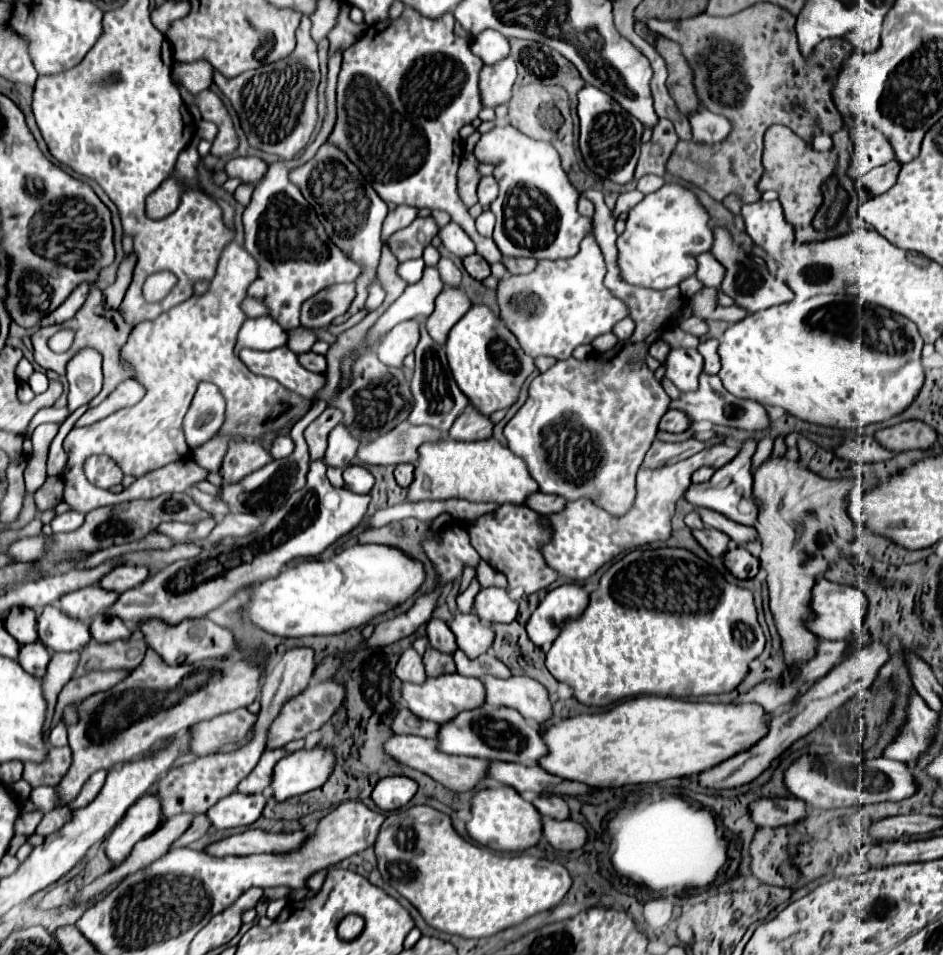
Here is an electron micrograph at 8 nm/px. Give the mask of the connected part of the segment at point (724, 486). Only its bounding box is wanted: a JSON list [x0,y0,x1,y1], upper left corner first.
[684,440,758,526]

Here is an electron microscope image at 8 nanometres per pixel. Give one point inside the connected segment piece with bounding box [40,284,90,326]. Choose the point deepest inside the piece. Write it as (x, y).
(76, 299)

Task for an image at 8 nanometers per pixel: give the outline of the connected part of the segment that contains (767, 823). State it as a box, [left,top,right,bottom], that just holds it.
[750,798,806,828]

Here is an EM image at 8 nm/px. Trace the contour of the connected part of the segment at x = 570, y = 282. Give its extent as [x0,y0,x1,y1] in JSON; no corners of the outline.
[496,232,628,360]

